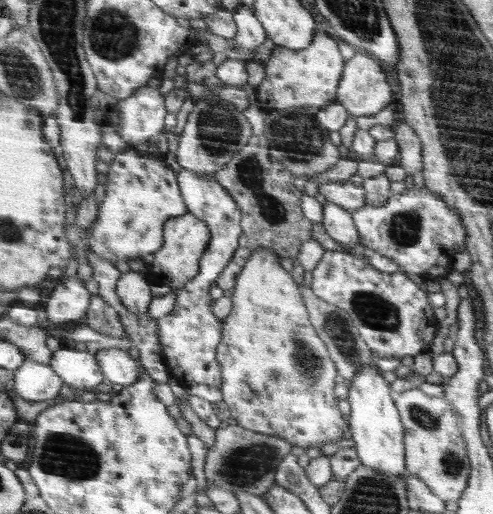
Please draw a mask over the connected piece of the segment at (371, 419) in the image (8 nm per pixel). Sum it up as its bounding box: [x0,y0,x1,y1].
[347,365,408,480]

